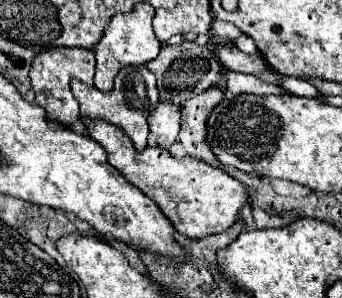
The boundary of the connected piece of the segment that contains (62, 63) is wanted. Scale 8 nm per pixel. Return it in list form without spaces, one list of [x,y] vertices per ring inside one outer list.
[[[51,48],[39,52],[31,62],[31,88],[35,92],[35,102],[45,108],[49,120],[57,120],[65,126],[79,120],[79,104],[71,94],[71,78],[79,78],[85,84],[93,84],[95,76],[95,52],[87,48]]]

